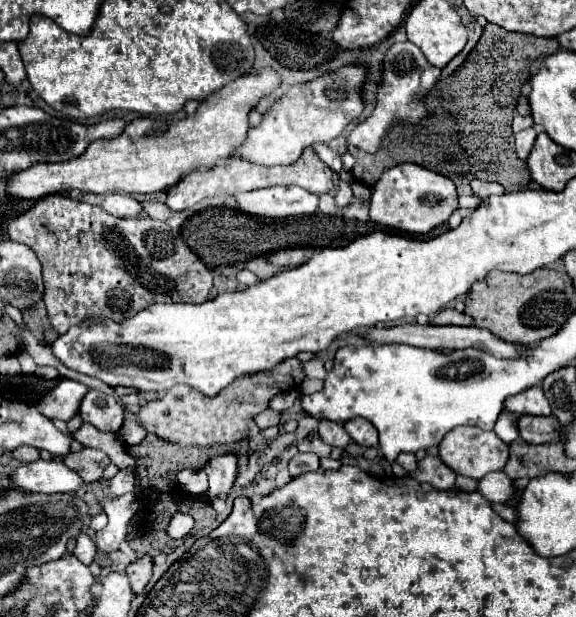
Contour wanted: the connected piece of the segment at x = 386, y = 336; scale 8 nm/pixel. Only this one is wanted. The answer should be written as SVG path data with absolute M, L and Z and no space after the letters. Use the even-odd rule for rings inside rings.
M403 324L403 326L393 326L393 328L369 328L365 334L369 340L379 342L379 344L387 344L387 342L397 342L397 344L409 344L409 346L417 346L417 348L433 348L433 350L457 350L457 348L477 348L483 352L493 354L495 358L519 358L523 354L521 346L513 346L501 338L497 338L495 334L489 334L489 330L485 328L477 328L477 326L419 326L419 324Z

